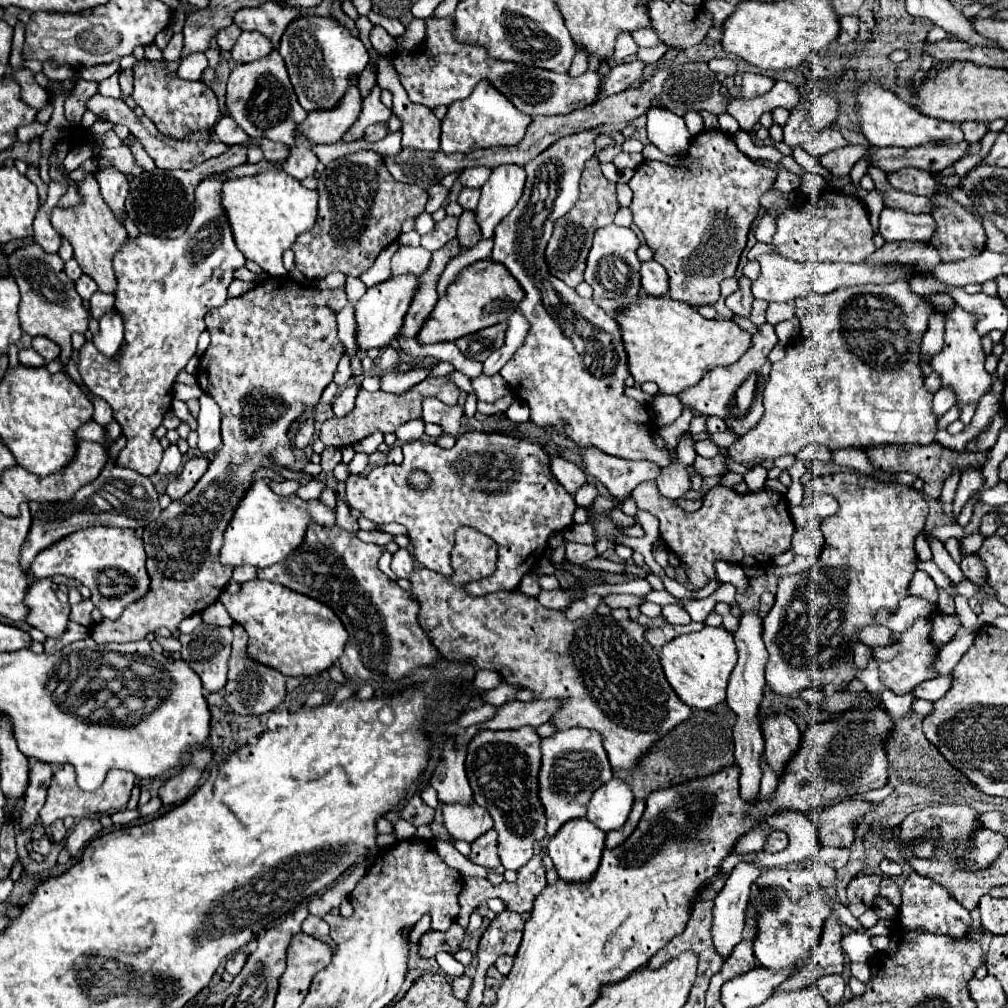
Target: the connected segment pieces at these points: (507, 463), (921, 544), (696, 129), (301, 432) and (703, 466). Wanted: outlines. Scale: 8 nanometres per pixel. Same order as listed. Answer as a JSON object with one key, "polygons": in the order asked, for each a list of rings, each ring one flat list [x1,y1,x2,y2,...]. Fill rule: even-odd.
{"polygons":[[[464,432,450,450,416,440,404,444,402,464,376,466,368,476,350,474,346,500,350,508,360,510,364,518,376,524,404,524,410,530,414,560,446,578,452,576,450,550,456,530,470,526,486,534,498,546,496,572,464,586,464,592,472,596,510,592,518,588,524,574,536,568,540,554,546,552,548,538,572,524,576,510,574,498,548,472,548,456,544,444,498,432],[414,470,430,474,430,494,416,494,410,486,408,480]],[[920,530,918,538,916,538,916,552,918,552,920,560,932,560,932,552,930,552,930,546,924,538,924,530]],[[688,111,683,118,692,136,696,136,704,130,703,119,699,113]],[[308,418,298,426,296,436,294,436,294,446,298,450,304,450,312,440,314,440,314,426,312,426,312,420]],[[696,456,692,468,694,468,694,472,700,474,702,478,708,478,708,476,722,476,722,474,728,474,728,468,724,466,724,460,726,460,726,456,714,456,714,458]]]}

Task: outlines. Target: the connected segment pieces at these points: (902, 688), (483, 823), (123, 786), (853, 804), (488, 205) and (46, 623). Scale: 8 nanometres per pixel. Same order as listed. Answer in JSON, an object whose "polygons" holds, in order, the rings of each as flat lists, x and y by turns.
{"polygons":[[[916,620,916,624,906,632,892,632,892,642,888,646,872,648,872,656,880,664,880,682,884,688,892,690,894,694,906,694,912,692,920,682,938,676,938,672,932,668,938,656,938,648,932,644,930,632,932,620]],[[476,802,464,804,446,804,442,806,444,826,448,834,456,840,472,842,492,828,492,818]],[[60,764,54,768,54,776,52,782,48,786,48,794,46,794,46,804,40,810,40,820,42,826,50,826,54,820,58,818,66,818,66,816,74,816,74,818,86,818,92,814,104,814,104,812,116,812,116,810,124,810,128,800,130,800,130,790,136,784,136,776,132,772,126,770,110,770,104,784,94,790,94,792,84,792,76,786,76,776,74,776,74,768,68,764]],[[846,800,822,810,816,820,822,846,850,848,856,826,862,822,864,814,874,810,874,806,876,804,866,800]],[[498,166,482,186,480,204,476,208,476,224,484,238,492,238,500,220,516,206,522,196,526,172,522,166]],[[36,578,28,586,24,602,28,606,26,622,32,628,42,630,46,636,62,636,62,632,66,630,66,624,70,620,68,618,70,606,62,604,56,598,50,578,44,578,44,580]]]}

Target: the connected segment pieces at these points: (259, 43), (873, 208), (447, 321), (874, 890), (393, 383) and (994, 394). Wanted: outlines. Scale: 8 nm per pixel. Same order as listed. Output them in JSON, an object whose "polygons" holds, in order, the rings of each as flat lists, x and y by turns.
{"polygons":[[[242,32,230,50,234,62,252,62,272,52,272,44,260,32]],[[872,190,872,192,868,192,864,198,860,198,864,204,866,204,866,208,868,208,868,216,870,216,870,222,874,222,874,220,878,220,878,216,880,216,880,212,882,212,882,208,884,208,884,200,882,200,882,192,876,192,876,190]],[[490,260,474,262,462,268,456,280,446,288,446,294,438,298,434,310,426,318,416,340,420,344,434,344,434,342,444,342,444,340,452,342,466,334,494,326,498,322,506,322,508,310,516,310,516,304,522,298,524,298,524,290,504,266]],[[862,874,854,878,847,887,848,908,854,918,861,916,866,910,874,906,874,898,878,896,882,876,868,876]],[[432,364,430,366,424,366,424,368,416,368,412,372,388,372,382,376,382,390,384,392,392,392,392,394,402,394,406,390,410,390,412,386,416,386,418,382,422,382,428,372,432,370]],[[994,372,994,374,992,374,992,386,990,386,990,392,986,392,986,394,980,398,978,410,976,410,976,414,974,414,974,420,972,420,970,426,968,426,968,430,972,432,972,436,980,434,980,432,988,426,990,418,1000,410,1002,388,1004,388,1004,382,998,378,998,372]]]}

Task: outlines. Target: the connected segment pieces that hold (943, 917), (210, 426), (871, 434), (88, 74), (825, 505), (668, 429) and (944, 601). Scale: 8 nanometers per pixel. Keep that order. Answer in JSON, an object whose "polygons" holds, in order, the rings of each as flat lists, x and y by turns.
{"polygons":[[[910,872,904,886,902,886,902,910,900,910,900,922,906,930,924,928,934,934,946,934,952,938,962,938,970,930,970,914,966,908,962,908,940,884,936,884,930,878,918,876,916,872]],[[202,394,200,396,200,414,198,414,198,450,202,454,214,452,220,448,220,408,212,400,212,396]],[[900,280,894,284,882,284,882,286,866,284,866,286,840,288,840,290,830,292,830,294,812,294,812,296,806,296,806,298,800,298,794,302,796,302,796,318,802,324,800,338,796,342,788,344,786,358,772,364,768,384,764,388,764,414,758,420,758,424,752,428,752,432,744,434,742,438,738,438,738,442,734,442,728,448,728,456,736,462,754,460,756,464,760,464,766,458,778,458,782,454,792,454,802,461,812,461,814,460,814,454,812,454,814,450,808,450,808,448,812,448,814,444,836,450,836,448,866,448,866,446,876,446,876,444,930,444,930,442,934,442,940,416,936,416,932,412,934,394,930,390,926,390,924,376,920,370,920,342,922,342,924,332,926,332,932,306,922,296,912,292,906,280]],[[112,62,112,64,100,64,100,66,92,66,92,68,82,68,80,70,80,78,84,80,96,80,102,82,106,78,110,78,112,74,116,74,120,70,120,62]],[[816,494,816,496,812,498,811,503,804,505,808,516,818,514,820,518,826,518,828,512,830,512,830,514,836,512,836,508,838,508,838,504,836,504,836,500,834,500,830,494]],[[684,406,681,416,674,423,660,429,660,435,664,439,668,449,676,450,682,433,689,430,689,425,692,418,692,410,687,406]],[[940,588,938,608,940,608,940,612,944,612,944,614,948,614,948,616,954,616,954,614,956,614,956,612,954,612,954,600,952,600,952,596,950,596,946,590,942,590,942,588]]]}

